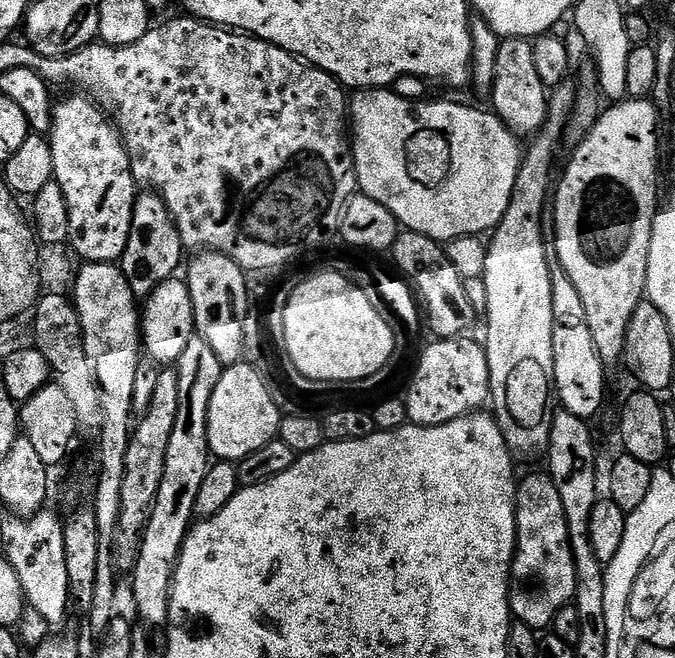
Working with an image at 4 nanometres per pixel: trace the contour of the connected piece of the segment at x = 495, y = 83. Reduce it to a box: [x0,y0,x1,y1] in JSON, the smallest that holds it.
[492,36,549,134]

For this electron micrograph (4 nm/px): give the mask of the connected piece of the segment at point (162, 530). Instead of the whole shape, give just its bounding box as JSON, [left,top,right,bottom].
[132,338,225,629]

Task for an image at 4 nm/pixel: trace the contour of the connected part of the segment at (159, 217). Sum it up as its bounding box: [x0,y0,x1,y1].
[118,190,186,298]

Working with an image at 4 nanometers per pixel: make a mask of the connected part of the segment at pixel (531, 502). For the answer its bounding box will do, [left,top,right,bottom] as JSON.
[508,472,576,630]

